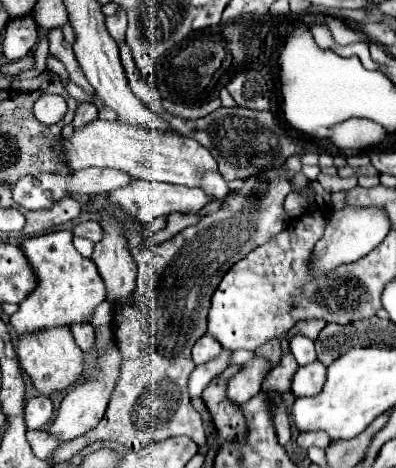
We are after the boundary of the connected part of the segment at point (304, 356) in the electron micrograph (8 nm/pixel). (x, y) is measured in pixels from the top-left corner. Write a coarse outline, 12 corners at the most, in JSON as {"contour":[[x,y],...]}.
{"contour":[[294,336],[290,350],[300,366],[316,360],[314,342]]}

